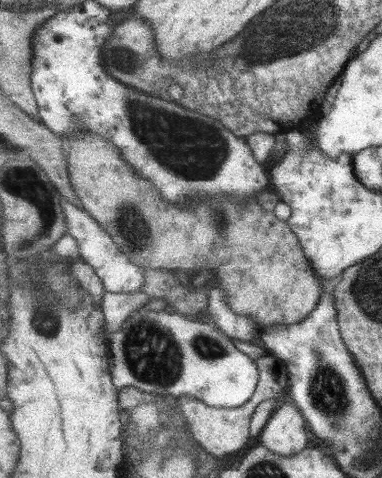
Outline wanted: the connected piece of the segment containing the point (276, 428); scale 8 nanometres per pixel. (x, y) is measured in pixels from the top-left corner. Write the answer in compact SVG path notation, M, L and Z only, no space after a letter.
M289 399L276 407L258 435L258 443L276 454L294 456L308 448L306 417Z

